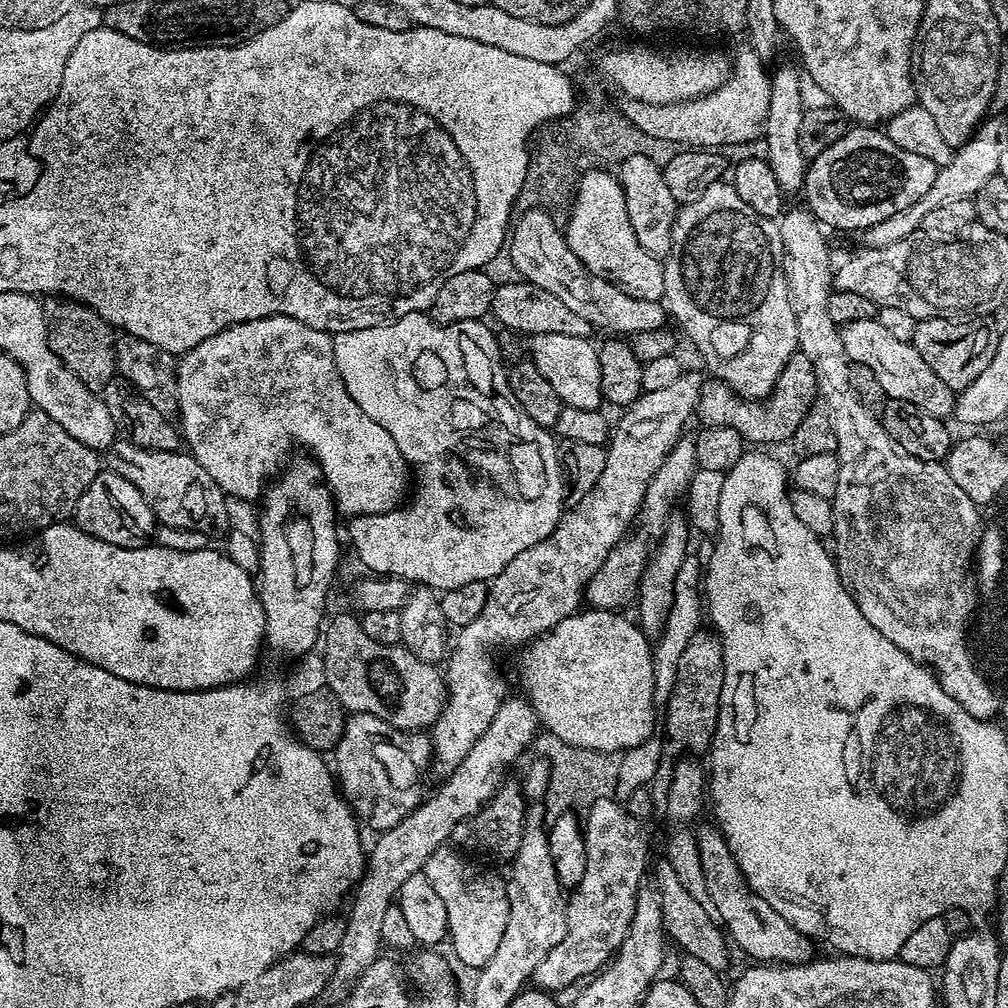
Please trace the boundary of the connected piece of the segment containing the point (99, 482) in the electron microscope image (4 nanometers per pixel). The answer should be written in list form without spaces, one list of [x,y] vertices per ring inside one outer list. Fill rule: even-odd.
[[[107,470],[97,474],[94,482],[86,486],[82,498],[78,498],[74,523],[86,534],[123,548],[145,547],[153,539],[158,527],[156,516],[150,510],[146,498],[138,494],[138,486],[133,486],[131,482],[126,482],[126,478]]]

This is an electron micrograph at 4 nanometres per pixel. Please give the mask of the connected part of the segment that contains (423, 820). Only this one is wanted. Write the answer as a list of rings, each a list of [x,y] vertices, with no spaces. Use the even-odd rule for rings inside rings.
[[[509,695],[502,706],[498,706],[494,722],[490,722],[478,742],[470,746],[470,754],[466,754],[460,765],[441,783],[444,785],[433,796],[431,793],[409,816],[402,818],[398,826],[390,826],[390,830],[375,837],[372,848],[370,844],[366,852],[364,875],[355,885],[351,897],[352,909],[346,912],[342,946],[335,957],[336,969],[332,981],[327,986],[329,993],[337,992],[335,995],[340,998],[347,996],[356,979],[378,959],[382,949],[382,918],[385,917],[386,908],[397,899],[406,881],[423,873],[430,854],[449,843],[456,825],[475,816],[491,800],[496,789],[505,783],[507,776],[504,775],[508,767],[527,748],[529,750],[537,733],[538,721],[532,703],[523,695]]]

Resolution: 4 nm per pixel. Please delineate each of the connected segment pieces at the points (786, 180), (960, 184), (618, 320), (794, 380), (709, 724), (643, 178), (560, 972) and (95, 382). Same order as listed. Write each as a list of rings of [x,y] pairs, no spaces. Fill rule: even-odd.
[[[784,64],[771,77],[770,106],[764,119],[762,141],[770,170],[774,170],[774,178],[778,178],[778,186],[785,194],[799,193],[804,187],[806,161],[802,154],[802,146],[798,146],[798,130],[802,127],[802,114],[805,112],[802,102],[800,81],[802,72],[799,67],[791,68]],[[797,68],[797,69],[796,69]]]
[[[987,117],[973,133],[967,143],[958,148],[952,155],[948,164],[941,165],[937,171],[935,180],[930,189],[922,194],[922,198],[914,202],[907,210],[898,210],[891,218],[886,218],[874,226],[863,229],[862,241],[865,248],[885,248],[894,242],[915,237],[920,232],[920,223],[922,218],[926,218],[935,207],[940,206],[942,202],[953,200],[954,198],[966,197],[971,199],[975,194],[990,180],[996,176],[1000,170],[1002,141],[1002,122],[1001,117]]]
[[[548,210],[532,211],[536,212],[522,213],[520,221],[518,216],[506,244],[508,259],[527,283],[556,295],[573,314],[578,314],[578,318],[582,318],[592,329],[600,331],[601,328],[608,332],[604,334],[631,334],[665,327],[666,308],[660,300],[634,298],[610,281],[596,276],[570,250],[561,229],[556,229],[556,224],[552,221],[553,213]]]
[[[797,351],[790,358],[790,362],[786,362],[774,390],[766,400],[742,400],[723,379],[709,379],[700,391],[698,420],[700,416],[699,423],[704,426],[730,426],[738,430],[744,441],[752,446],[787,445],[794,430],[798,430],[802,418],[806,418],[806,414],[817,400],[814,366],[810,363],[810,358],[806,358],[806,354]]]
[[[712,630],[698,631],[687,643],[686,650],[682,650],[674,690],[670,694],[668,707],[662,712],[663,735],[672,739],[674,747],[685,748],[688,754],[707,753],[711,749],[718,726],[723,681],[724,647],[720,644],[720,638]]]
[[[630,154],[630,158],[619,161],[618,168],[622,194],[626,198],[626,214],[630,214],[630,226],[634,226],[634,235],[642,250],[657,258],[668,257],[678,202],[674,194],[670,194],[670,186],[666,186],[663,167],[650,162],[650,158],[642,154]]]
[[[615,799],[597,800],[587,808],[582,827],[586,842],[586,874],[582,874],[582,882],[578,882],[578,886],[571,889],[570,899],[566,904],[566,934],[562,942],[558,942],[558,946],[554,946],[550,954],[546,954],[542,962],[538,962],[530,977],[531,983],[537,989],[549,994],[560,994],[563,988],[576,983],[579,985],[585,978],[595,976],[615,956],[622,946],[622,938],[626,938],[626,930],[630,930],[636,895],[642,886],[640,875],[648,864],[648,836],[644,833],[645,825],[632,817],[623,803]]]
[[[48,298],[43,301],[48,317],[48,344],[58,358],[91,392],[100,394],[117,375],[116,336],[111,324],[82,304],[67,298]]]

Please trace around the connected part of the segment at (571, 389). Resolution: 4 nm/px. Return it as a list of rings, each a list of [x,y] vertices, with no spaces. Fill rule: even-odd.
[[[542,334],[531,337],[530,359],[545,375],[554,392],[565,406],[598,410],[603,403],[601,394],[601,363],[598,350],[587,337],[564,334]]]

